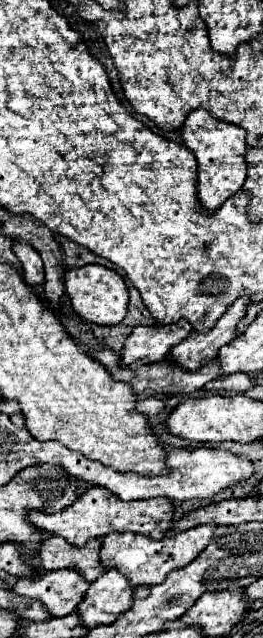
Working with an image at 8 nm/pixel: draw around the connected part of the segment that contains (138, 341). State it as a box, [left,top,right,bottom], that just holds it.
[121,321,191,367]

